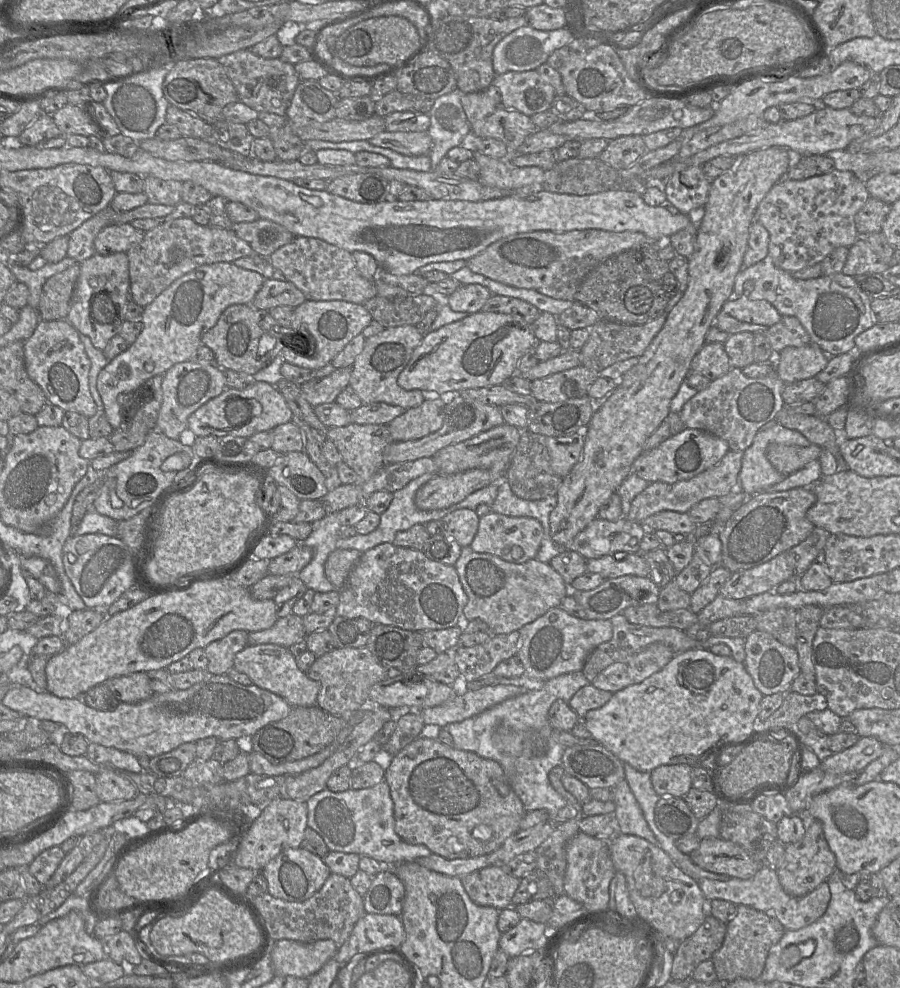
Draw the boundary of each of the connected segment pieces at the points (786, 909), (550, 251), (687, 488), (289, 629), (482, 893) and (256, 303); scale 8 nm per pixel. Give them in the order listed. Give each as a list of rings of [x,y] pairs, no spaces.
[[[762,865],[761,868],[748,879],[732,878],[727,881],[701,878],[698,884],[707,901],[721,899],[736,905],[746,905],[775,917],[786,930],[799,930],[817,921],[827,910],[831,893],[827,882],[821,883],[810,893],[795,897],[787,894],[781,886],[775,868]]]
[[[533,231],[510,235],[492,243],[467,260],[466,266],[474,273],[508,286],[533,289],[555,299],[573,301],[580,284],[594,267],[619,252],[644,244],[658,243],[634,231]]]
[[[729,450],[717,464],[691,479],[675,483],[649,483],[646,489],[633,499],[630,510],[624,517],[641,523],[646,518],[665,510],[688,513],[693,506],[704,499],[719,499],[738,488],[742,458],[742,451]]]
[[[291,613],[278,618],[268,629],[248,633],[247,645],[276,644],[289,649],[291,645],[305,640],[305,637],[303,618]]]
[[[491,865],[460,877],[471,900],[480,906],[503,910],[512,906],[520,878],[507,873],[502,865]]]
[[[265,279],[257,292],[252,305],[259,310],[271,310],[277,306],[296,308],[306,301],[304,293],[292,282],[285,280]]]

